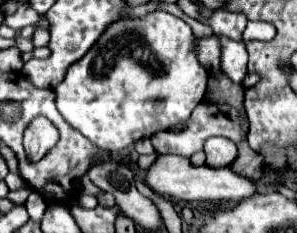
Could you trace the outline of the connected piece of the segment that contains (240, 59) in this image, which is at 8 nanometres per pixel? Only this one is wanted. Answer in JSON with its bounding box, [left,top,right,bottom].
[219,38,247,84]

